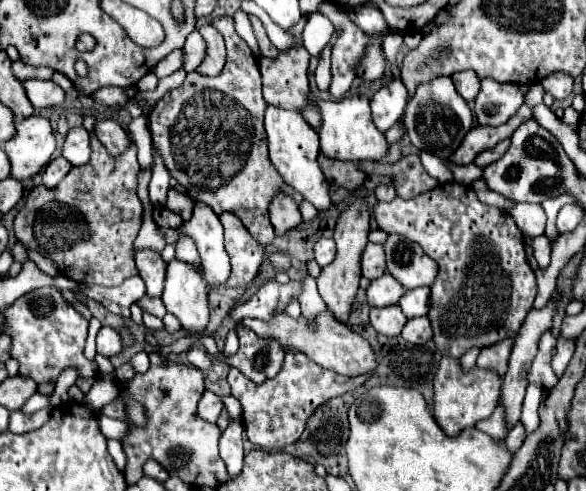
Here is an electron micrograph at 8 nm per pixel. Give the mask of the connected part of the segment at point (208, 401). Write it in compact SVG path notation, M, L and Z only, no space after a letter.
M205 391L203 397L201 397L201 401L199 401L199 411L197 411L197 415L199 415L201 419L209 421L209 423L215 423L217 417L219 417L219 413L221 413L221 409L223 409L221 397L215 395L215 393L211 393L211 391Z

